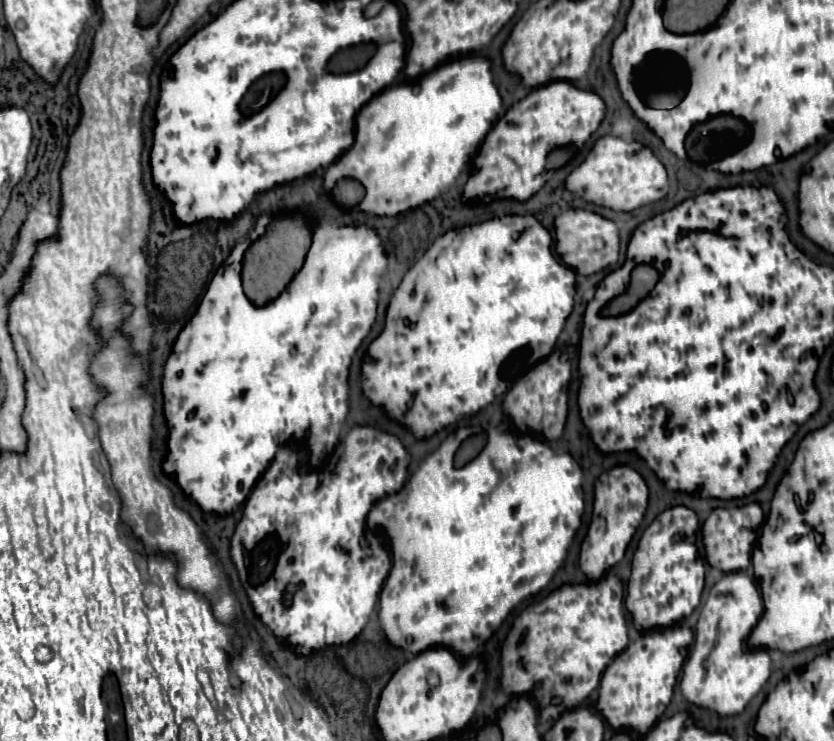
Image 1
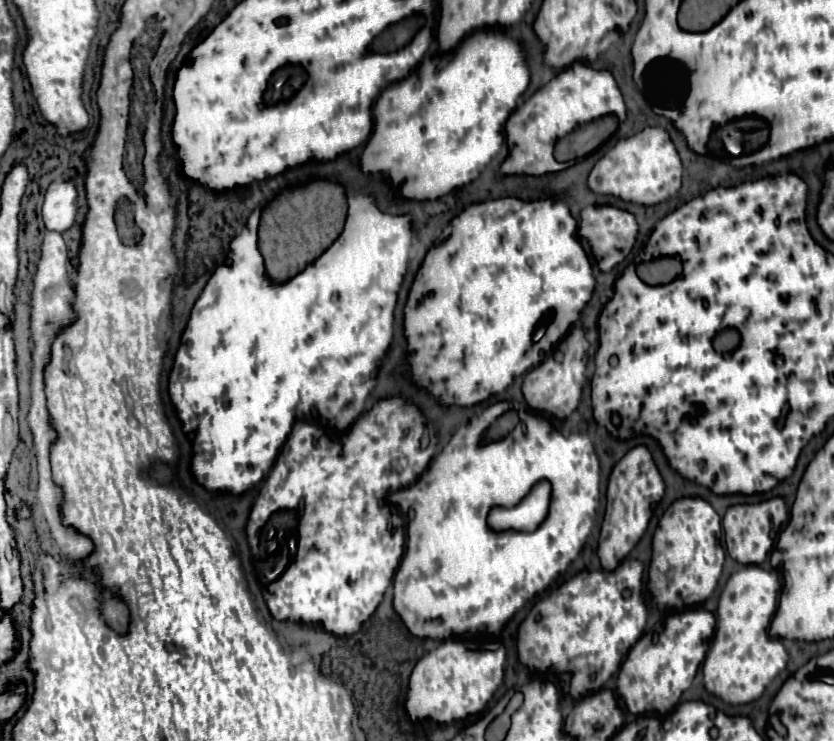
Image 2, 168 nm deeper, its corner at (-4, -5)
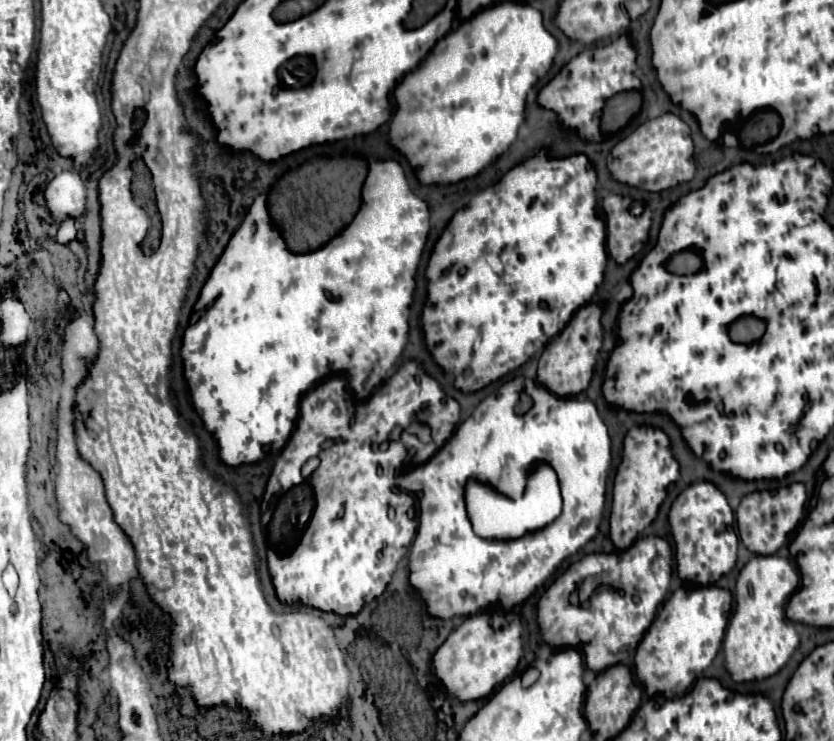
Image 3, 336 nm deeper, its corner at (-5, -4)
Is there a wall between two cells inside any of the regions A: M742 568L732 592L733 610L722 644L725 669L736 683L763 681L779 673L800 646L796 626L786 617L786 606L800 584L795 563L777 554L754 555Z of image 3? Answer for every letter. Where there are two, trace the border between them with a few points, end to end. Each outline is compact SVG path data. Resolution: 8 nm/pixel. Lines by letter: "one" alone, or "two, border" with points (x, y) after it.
A: one

